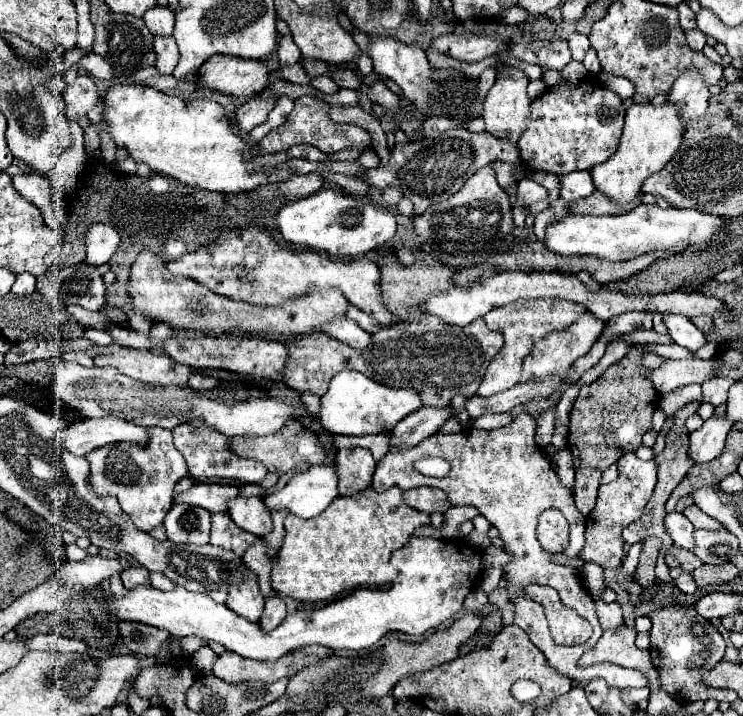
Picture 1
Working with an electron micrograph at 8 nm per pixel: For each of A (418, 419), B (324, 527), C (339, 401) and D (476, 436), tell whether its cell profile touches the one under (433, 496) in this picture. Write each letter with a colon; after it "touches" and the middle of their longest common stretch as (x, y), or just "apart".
A: apart
B: touches (412, 507)
C: apart
D: touches (433, 487)

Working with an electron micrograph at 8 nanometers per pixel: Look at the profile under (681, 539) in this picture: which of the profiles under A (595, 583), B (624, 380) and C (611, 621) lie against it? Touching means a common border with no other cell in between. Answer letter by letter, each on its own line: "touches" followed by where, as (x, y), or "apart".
A: apart
B: apart
C: apart

